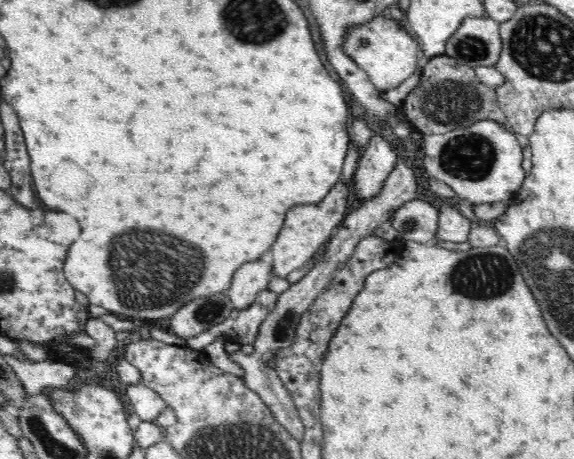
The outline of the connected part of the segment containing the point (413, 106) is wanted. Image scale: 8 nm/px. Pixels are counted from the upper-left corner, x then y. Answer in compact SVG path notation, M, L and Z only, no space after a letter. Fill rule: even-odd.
M431 56L420 76L420 82L401 103L406 120L421 135L445 134L457 127L467 128L477 120L494 120L509 127L505 113L497 102L495 88L483 84L470 66L450 56Z

